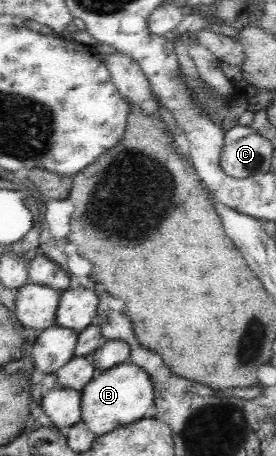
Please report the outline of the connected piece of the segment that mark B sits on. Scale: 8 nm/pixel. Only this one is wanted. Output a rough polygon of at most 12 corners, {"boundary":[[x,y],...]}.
{"boundary":[[144,369],[96,372],[81,420],[97,436],[139,421],[154,405]]}

